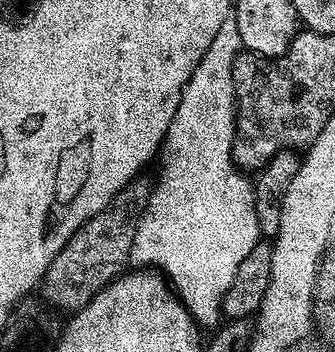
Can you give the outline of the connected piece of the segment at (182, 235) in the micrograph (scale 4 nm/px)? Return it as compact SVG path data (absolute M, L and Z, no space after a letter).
M229 18L223 21L223 25L219 25L219 33L215 33L214 40L207 47L207 53L203 55L203 61L199 61L199 65L195 65L195 73L191 73L191 81L187 81L187 85L183 89L183 97L179 101L179 109L175 113L175 117L171 121L168 133L165 134L165 142L163 144L163 159L165 155L165 164L161 167L161 176L158 177L157 183L152 184L149 200L145 206L145 212L141 214L141 220L137 222L135 229L135 241L131 245L131 253L129 254L130 264L137 269L152 269L165 276L170 287L177 292L177 298L181 300L181 304L189 310L189 315L193 322L202 328L209 327L213 329L222 322L223 312L221 306L223 299L227 297L227 289L231 289L231 281L235 281L235 272L239 270L239 264L245 260L247 253L251 253L251 249L255 249L255 245L262 242L263 236L259 229L259 217L255 213L255 186L254 180L250 178L246 172L242 171L233 160L233 139L237 135L237 98L235 97L235 61L238 55L242 54L243 48L241 38L239 37L239 25L236 18Z

